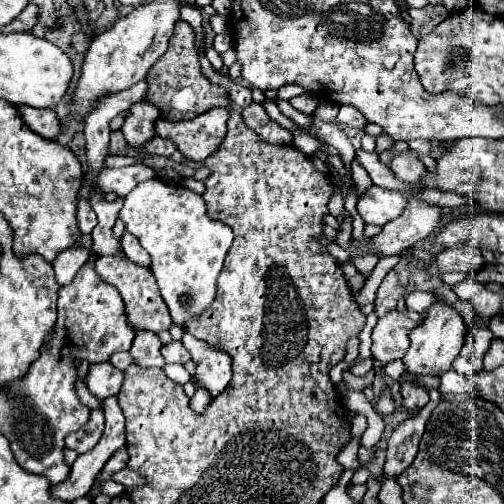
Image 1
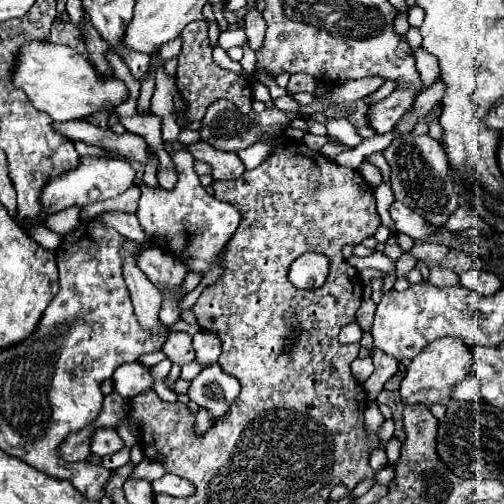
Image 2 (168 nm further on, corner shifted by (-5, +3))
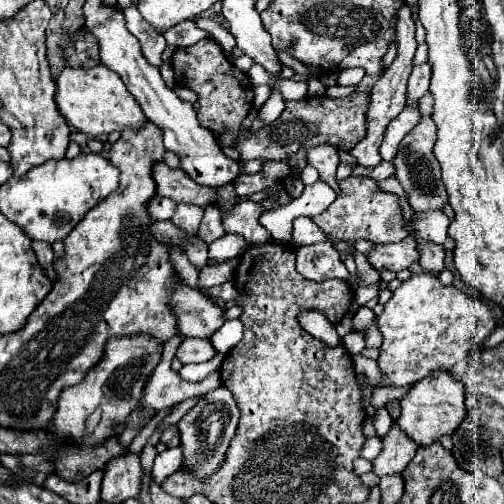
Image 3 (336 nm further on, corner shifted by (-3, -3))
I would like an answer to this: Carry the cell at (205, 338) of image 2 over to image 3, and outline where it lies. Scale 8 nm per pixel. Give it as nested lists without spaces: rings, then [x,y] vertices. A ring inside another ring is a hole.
[[[225,320],[225,324],[209,338],[219,354],[227,354],[243,336],[243,324],[239,320]]]

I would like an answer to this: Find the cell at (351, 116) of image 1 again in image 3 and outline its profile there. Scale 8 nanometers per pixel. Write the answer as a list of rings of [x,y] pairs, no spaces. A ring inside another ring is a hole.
[[[427,62],[413,68],[409,78],[409,90],[407,90],[407,104],[415,104],[417,98],[421,98],[429,90],[431,80],[431,66]]]

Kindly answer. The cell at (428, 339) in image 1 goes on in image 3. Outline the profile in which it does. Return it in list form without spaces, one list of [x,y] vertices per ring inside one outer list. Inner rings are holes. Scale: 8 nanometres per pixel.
[[[437,370],[427,378],[415,382],[411,392],[401,400],[401,416],[397,424],[417,444],[431,446],[443,436],[451,436],[453,430],[465,420],[465,390],[463,382],[457,382],[449,372]]]

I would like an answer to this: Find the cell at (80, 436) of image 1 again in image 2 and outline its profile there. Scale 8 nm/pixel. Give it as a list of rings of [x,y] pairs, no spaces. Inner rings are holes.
[[[99,428],[99,432],[91,436],[91,450],[97,454],[113,454],[121,448],[123,448],[123,442],[113,428]]]

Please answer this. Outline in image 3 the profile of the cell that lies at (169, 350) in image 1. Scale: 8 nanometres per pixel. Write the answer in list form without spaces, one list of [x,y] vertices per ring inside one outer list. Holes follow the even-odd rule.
[[[185,338],[183,344],[177,350],[177,358],[183,364],[201,364],[207,362],[215,356],[215,348],[211,346],[209,340],[199,340],[199,338]]]

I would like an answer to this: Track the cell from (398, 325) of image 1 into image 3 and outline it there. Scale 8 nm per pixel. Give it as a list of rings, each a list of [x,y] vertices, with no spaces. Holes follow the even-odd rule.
[[[429,272],[413,274],[393,292],[393,298],[385,304],[385,310],[379,316],[379,330],[383,334],[381,356],[377,360],[379,370],[383,372],[383,380],[379,382],[379,386],[404,387],[429,376],[435,370],[451,370],[457,362],[465,360],[469,350],[475,344],[483,342],[493,332],[493,328],[495,328],[495,316],[485,300],[467,296],[455,290],[453,286],[443,286],[439,278]]]

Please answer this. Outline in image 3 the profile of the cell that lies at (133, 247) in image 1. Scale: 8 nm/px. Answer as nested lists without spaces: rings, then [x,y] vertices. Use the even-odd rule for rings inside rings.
[[[179,284],[173,290],[171,304],[177,316],[177,328],[183,336],[207,340],[223,326],[223,310],[189,286]]]

